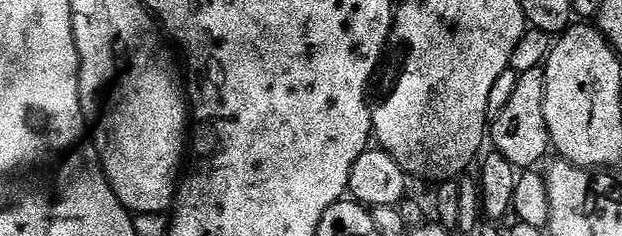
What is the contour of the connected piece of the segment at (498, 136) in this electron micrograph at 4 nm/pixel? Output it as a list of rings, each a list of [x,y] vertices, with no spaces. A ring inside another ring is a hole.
[[[542,65],[535,66],[532,70],[523,70],[517,80],[517,88],[513,88],[513,97],[509,100],[509,104],[505,104],[505,112],[501,112],[501,116],[497,116],[489,126],[489,142],[493,145],[494,153],[505,156],[505,160],[509,160],[509,164],[513,164],[517,168],[535,168],[540,164],[539,161],[546,156],[547,150],[552,149],[551,137],[547,131],[545,124],[545,70]]]

